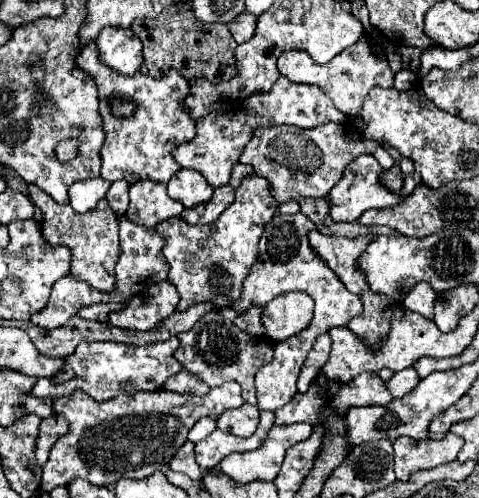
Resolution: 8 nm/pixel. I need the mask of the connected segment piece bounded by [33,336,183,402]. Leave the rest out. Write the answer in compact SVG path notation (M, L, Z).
M171 336L171 340L165 342L155 342L145 346L133 346L121 342L81 342L75 352L65 358L63 368L63 370L73 370L75 378L63 384L51 384L51 378L39 378L33 388L33 396L59 398L67 392L83 390L93 400L103 402L119 394L131 394L137 390L161 390L165 380L175 376L183 368L173 356L179 346L181 342L177 336Z

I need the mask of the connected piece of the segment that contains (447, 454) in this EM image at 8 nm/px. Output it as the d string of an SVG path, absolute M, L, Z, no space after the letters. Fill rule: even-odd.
M449 432L443 440L407 440L407 436L393 442L395 448L395 476L407 482L413 472L431 470L453 462L463 448L463 438Z

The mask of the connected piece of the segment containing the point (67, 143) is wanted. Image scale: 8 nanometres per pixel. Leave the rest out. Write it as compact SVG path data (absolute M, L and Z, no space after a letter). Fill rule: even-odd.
M69 138L69 140L61 140L55 148L55 156L59 162L69 162L79 154L79 140Z

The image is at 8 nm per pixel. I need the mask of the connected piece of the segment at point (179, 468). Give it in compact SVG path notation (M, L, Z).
M185 442L183 448L179 448L179 452L175 454L175 458L169 462L169 468L173 472L183 472L193 480L201 480L201 470L195 464L195 454L193 454L193 442Z

